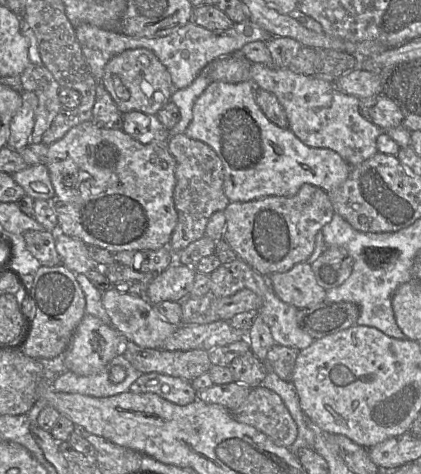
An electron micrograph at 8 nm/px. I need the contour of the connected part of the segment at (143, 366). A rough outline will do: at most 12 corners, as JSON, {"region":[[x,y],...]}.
{"region":[[131,341],[123,355],[142,374],[192,382],[208,373],[205,350],[141,348]]}

